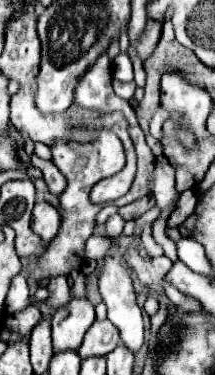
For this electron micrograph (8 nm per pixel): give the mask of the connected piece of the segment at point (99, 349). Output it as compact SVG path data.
M95 320L87 330L83 344L79 346L79 356L105 356L119 344L119 332L109 320Z

